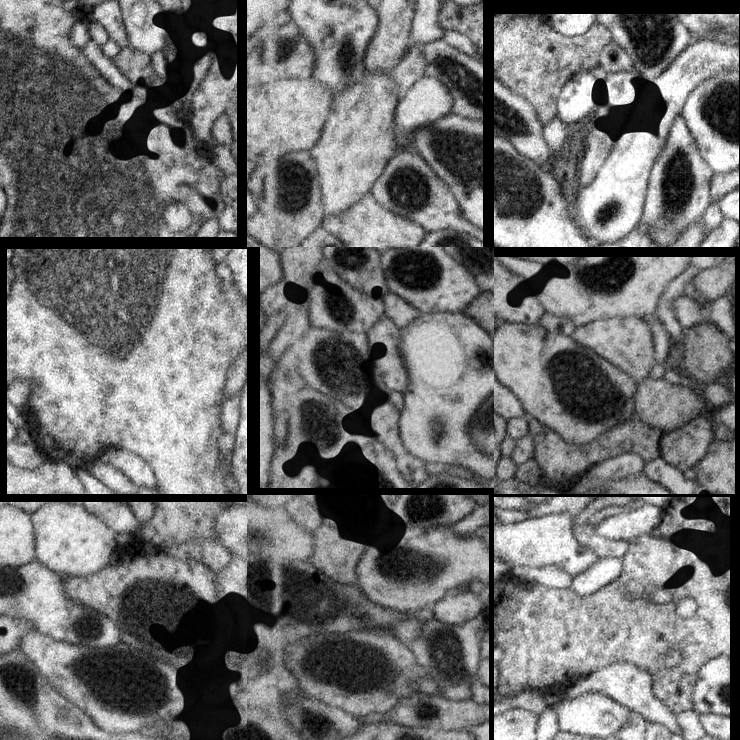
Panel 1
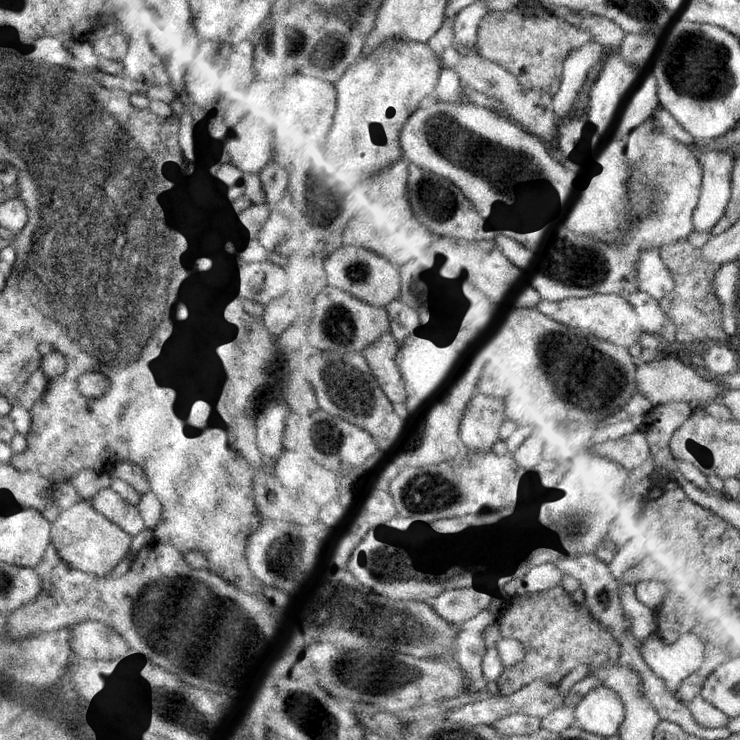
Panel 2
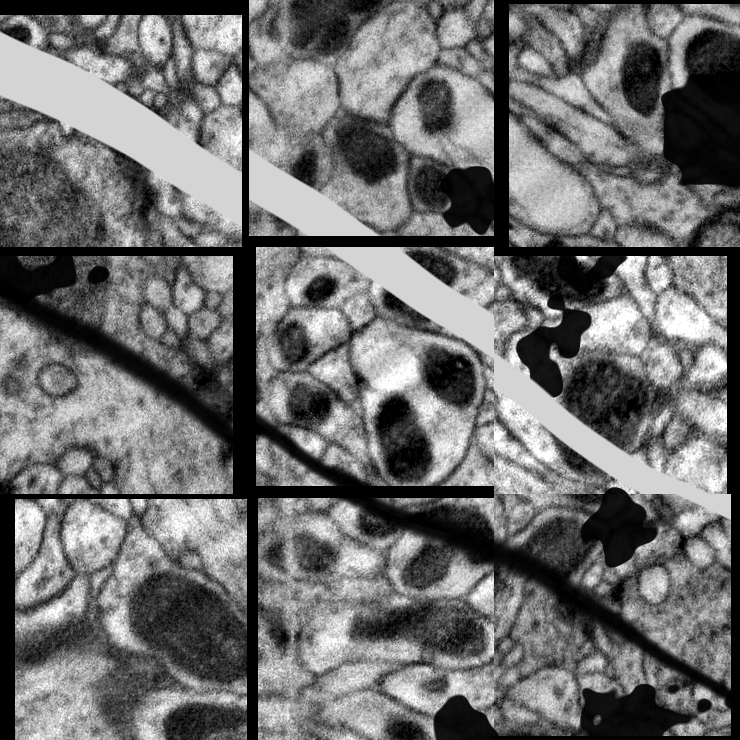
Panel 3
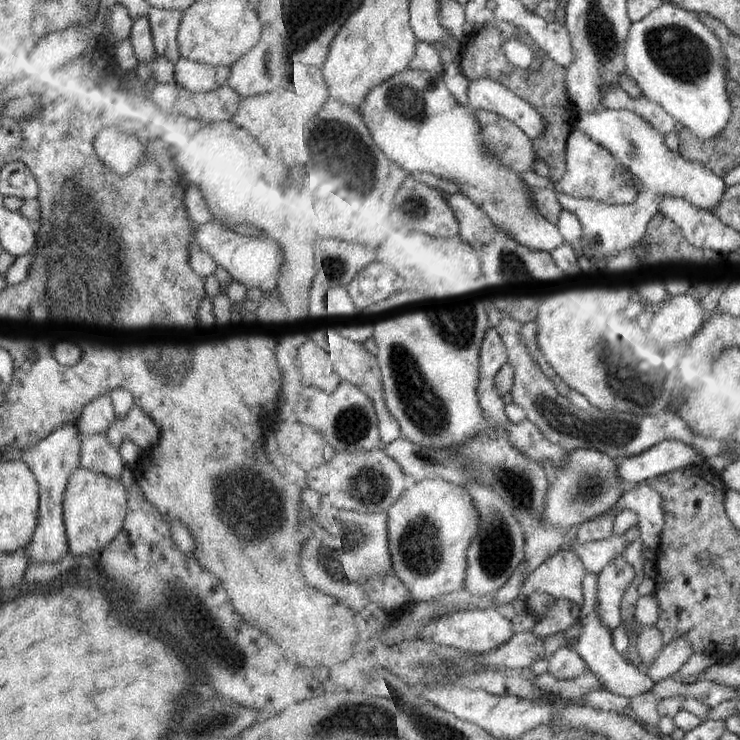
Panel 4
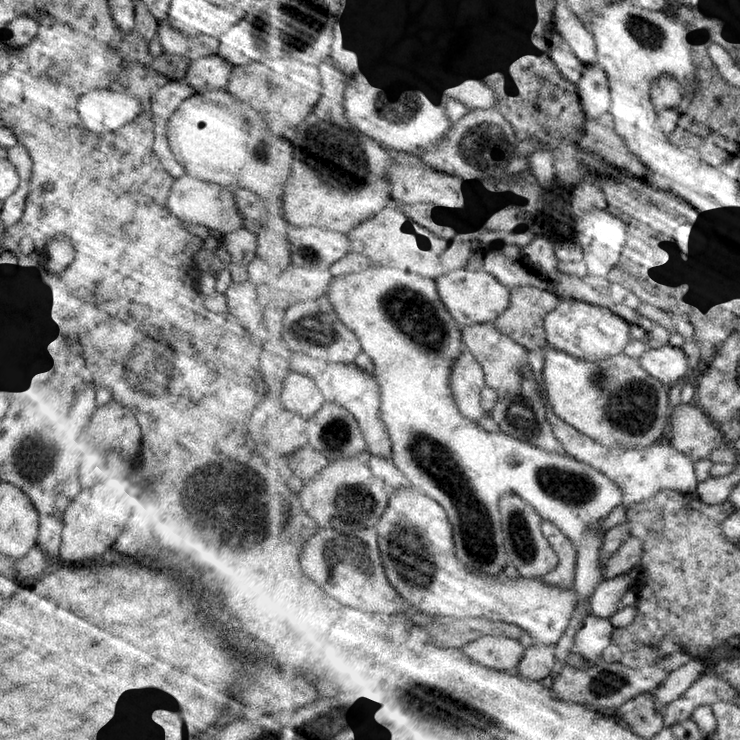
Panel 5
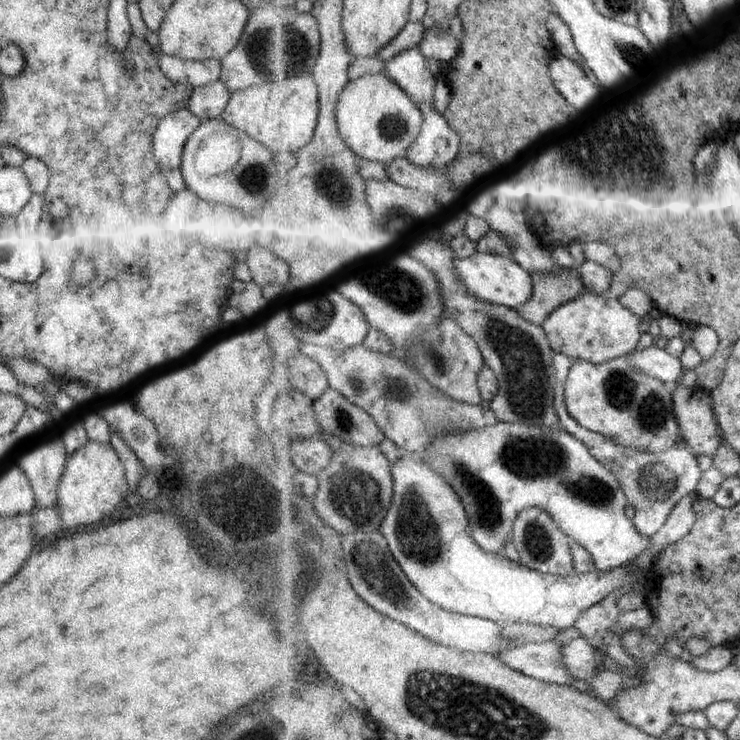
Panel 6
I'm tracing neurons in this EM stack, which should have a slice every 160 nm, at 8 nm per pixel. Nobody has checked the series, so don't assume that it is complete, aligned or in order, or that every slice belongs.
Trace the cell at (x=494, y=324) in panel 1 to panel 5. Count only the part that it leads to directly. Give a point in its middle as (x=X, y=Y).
(x=525, y=321)

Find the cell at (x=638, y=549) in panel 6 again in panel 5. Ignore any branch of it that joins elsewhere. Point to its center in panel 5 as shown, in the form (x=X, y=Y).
(x=405, y=328)

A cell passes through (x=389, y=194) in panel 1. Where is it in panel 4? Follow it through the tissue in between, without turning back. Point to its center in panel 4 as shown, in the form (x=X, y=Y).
(x=417, y=204)

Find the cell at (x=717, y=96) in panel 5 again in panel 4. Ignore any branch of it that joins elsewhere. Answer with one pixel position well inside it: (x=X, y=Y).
(x=738, y=143)

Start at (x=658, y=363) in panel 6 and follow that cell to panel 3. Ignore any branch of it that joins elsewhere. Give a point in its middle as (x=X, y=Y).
(x=708, y=365)

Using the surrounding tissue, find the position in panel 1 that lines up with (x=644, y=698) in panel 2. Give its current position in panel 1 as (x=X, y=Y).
(x=634, y=699)

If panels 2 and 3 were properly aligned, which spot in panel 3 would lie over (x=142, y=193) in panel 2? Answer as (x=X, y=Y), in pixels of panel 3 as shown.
(x=101, y=236)

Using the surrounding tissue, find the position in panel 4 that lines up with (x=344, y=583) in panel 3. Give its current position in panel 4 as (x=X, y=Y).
(x=342, y=585)

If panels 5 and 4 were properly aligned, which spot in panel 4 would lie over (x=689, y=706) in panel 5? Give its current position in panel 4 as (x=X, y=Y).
(x=701, y=692)

